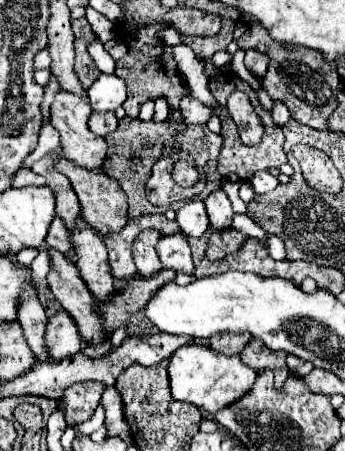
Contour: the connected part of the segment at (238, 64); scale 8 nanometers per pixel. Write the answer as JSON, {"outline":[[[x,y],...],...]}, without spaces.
{"outline":[[[237,51],[235,55],[233,55],[233,73],[237,73],[239,77],[243,77],[247,83],[249,83],[249,87],[255,91],[255,93],[259,93],[259,81],[253,77],[253,73],[249,73],[249,69],[245,67],[244,64],[244,51]]]}

